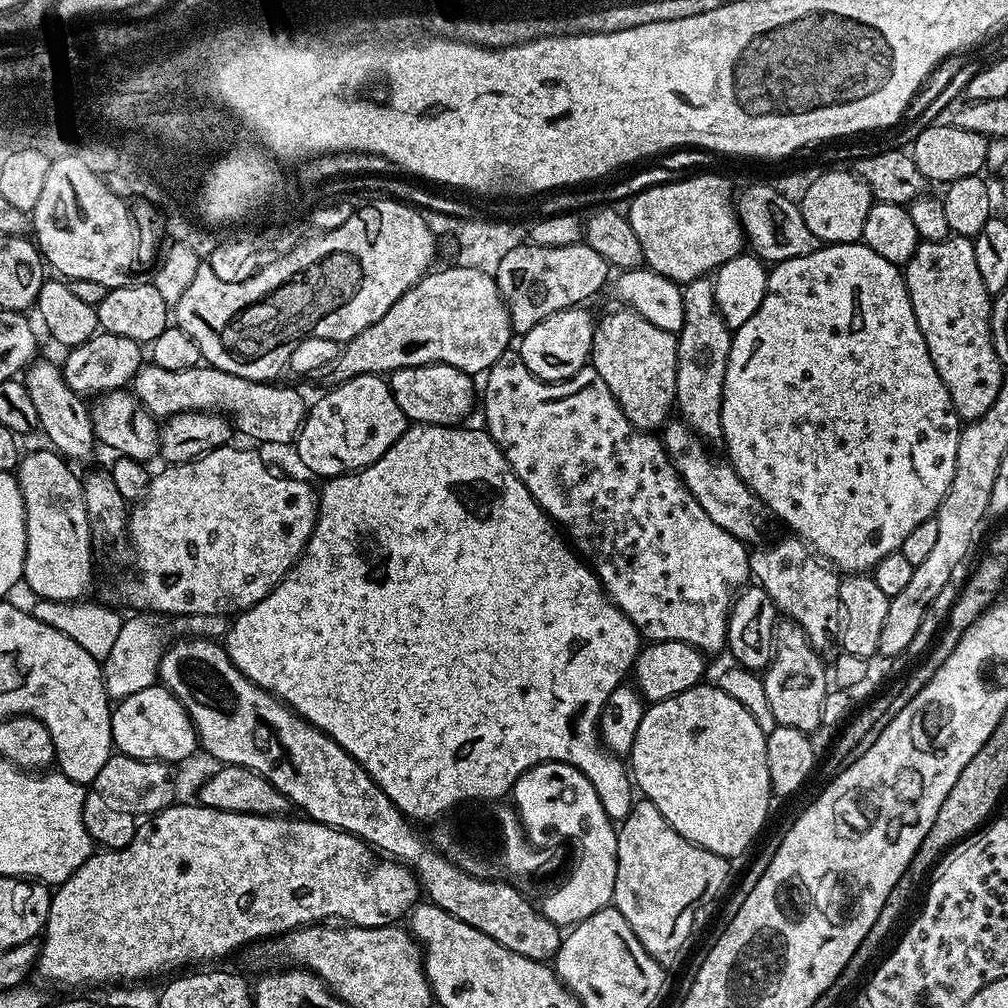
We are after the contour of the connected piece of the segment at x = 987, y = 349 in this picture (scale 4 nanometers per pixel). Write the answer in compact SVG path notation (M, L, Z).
M952 234L946 240L923 241L914 250L907 264L903 265L902 275L908 288L914 318L922 330L930 358L938 370L938 378L942 378L950 394L954 410L964 422L982 418L990 410L990 406L994 406L994 398L998 398L998 390L1006 378L1006 368L1000 363L994 350L992 331L988 325L992 317L992 302L986 286L982 286L982 274L978 274L972 240Z

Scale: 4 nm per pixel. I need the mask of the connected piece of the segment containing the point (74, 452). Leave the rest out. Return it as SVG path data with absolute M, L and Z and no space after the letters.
M37 358L24 369L22 379L38 413L39 431L44 432L45 438L52 443L49 445L69 462L90 459L92 451L98 448L96 432L92 428L92 414L85 397L66 386L61 365Z

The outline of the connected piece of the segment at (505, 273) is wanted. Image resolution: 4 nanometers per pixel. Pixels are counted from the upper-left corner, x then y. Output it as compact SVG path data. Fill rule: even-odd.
M583 242L574 246L538 246L537 244L522 243L510 251L498 266L496 285L502 294L505 306L508 307L513 333L523 334L528 332L542 318L550 318L558 310L566 310L583 305L604 283L608 280L610 266L602 254L597 254L589 244Z

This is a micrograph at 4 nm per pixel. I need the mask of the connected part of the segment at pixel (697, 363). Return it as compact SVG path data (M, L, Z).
M701 278L683 285L682 308L684 325L676 336L675 407L684 423L691 426L705 444L719 445L724 438L722 402L733 329L729 328L718 310L716 289L711 279Z

